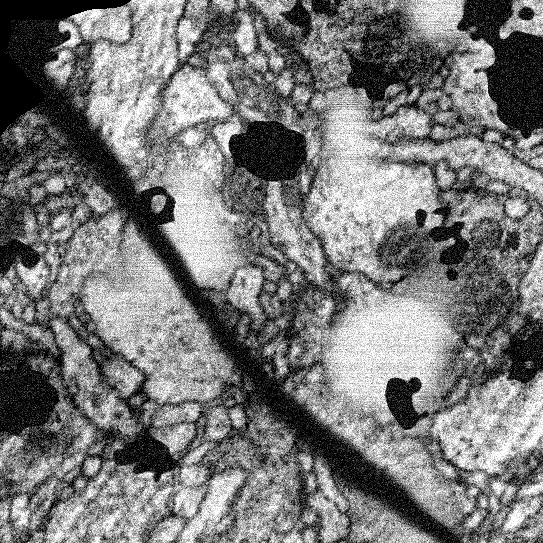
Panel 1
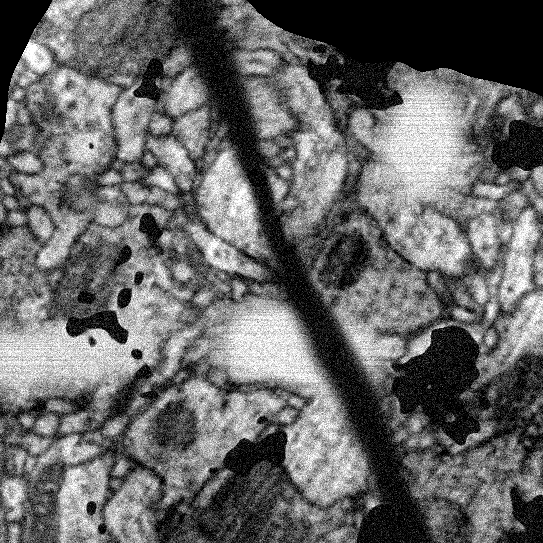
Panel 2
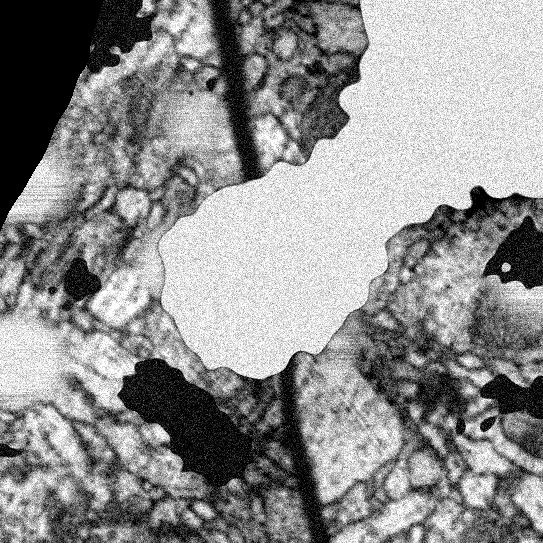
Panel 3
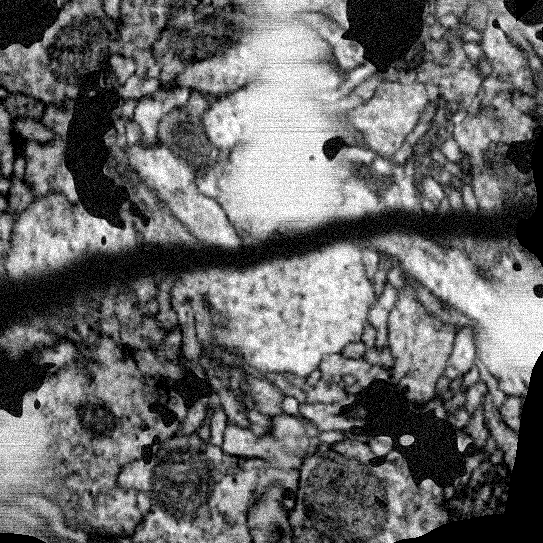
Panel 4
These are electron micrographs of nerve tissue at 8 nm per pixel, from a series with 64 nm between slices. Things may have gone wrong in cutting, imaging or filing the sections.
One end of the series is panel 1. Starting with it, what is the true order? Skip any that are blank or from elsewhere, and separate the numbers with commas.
1, 3, 2, 4

